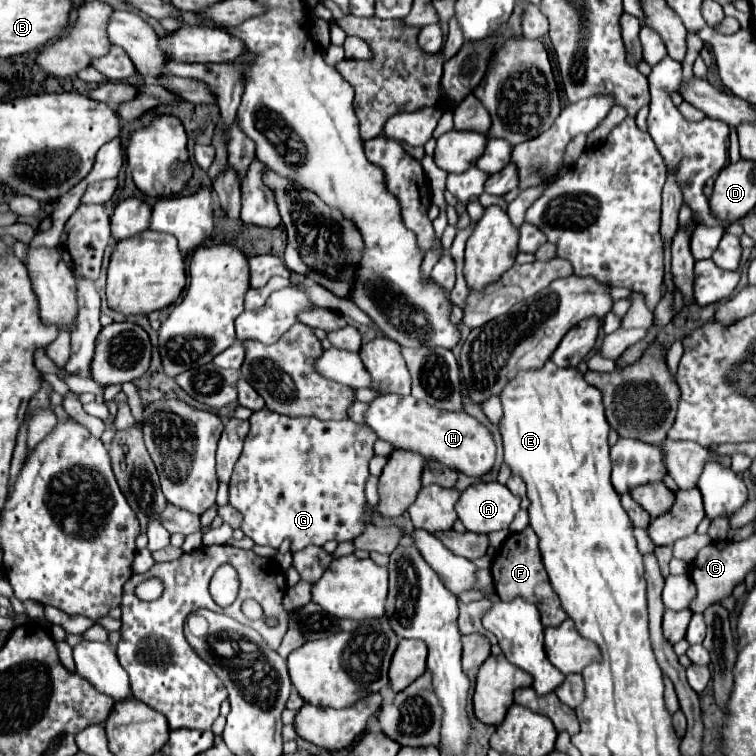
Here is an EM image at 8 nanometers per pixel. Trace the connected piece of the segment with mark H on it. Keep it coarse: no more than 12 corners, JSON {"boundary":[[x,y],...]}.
{"boundary":[[377,396],[365,424],[393,448],[467,476],[495,442],[465,412],[413,396]]}

